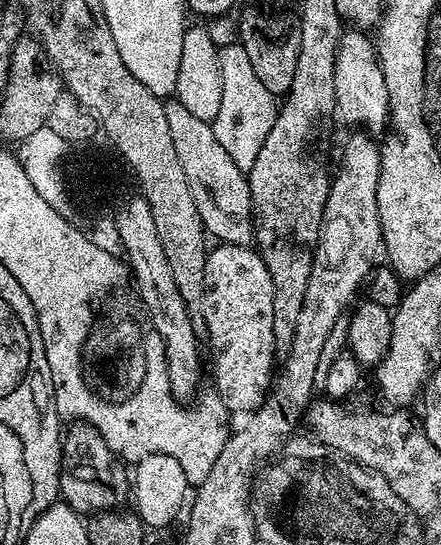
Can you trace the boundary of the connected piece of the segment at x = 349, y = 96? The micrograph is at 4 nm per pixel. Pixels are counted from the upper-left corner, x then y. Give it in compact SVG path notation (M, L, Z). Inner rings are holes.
M346 29L339 40L335 56L335 114L353 126L349 128L370 136L384 135L390 125L387 80L383 80L383 68L374 39L364 30Z

